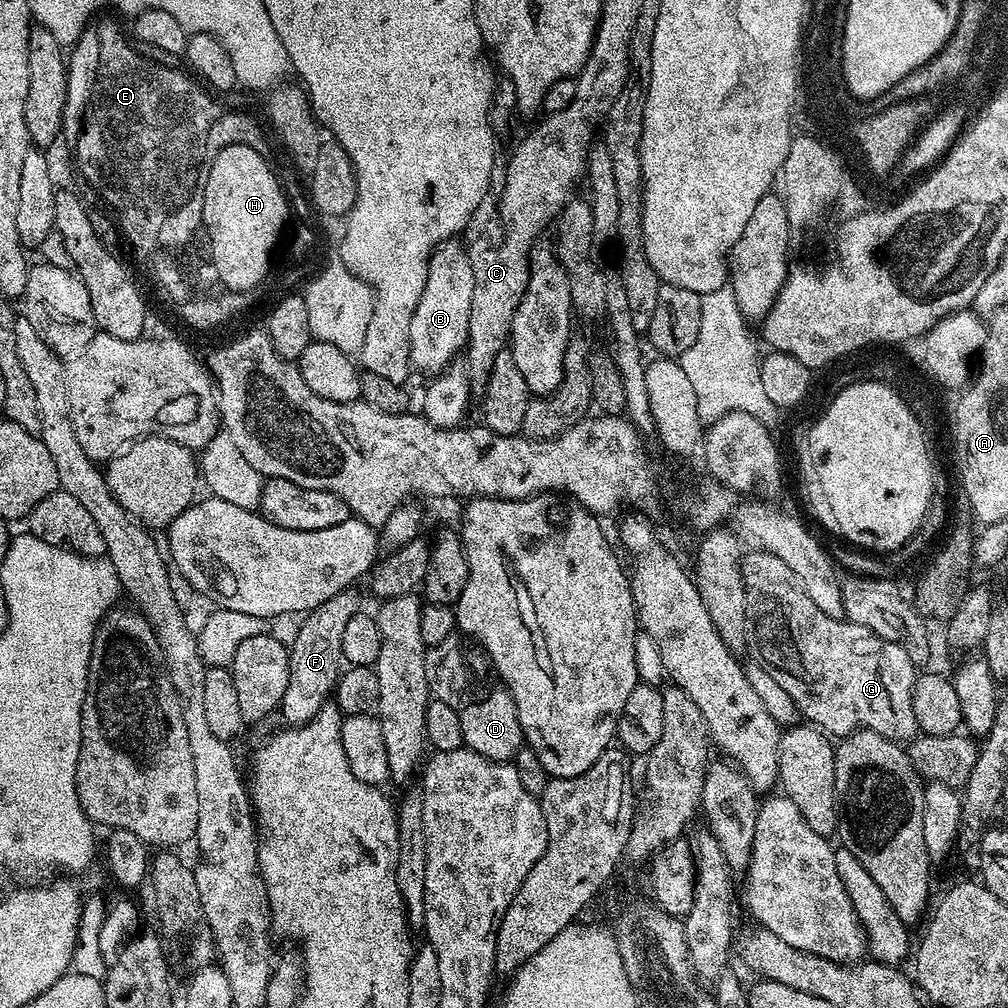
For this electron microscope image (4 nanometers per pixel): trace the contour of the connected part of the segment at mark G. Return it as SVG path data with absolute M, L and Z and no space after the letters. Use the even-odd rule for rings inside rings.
M752 550L742 560L744 589L746 590L746 628L750 633L750 648L756 651L760 662L782 689L796 702L796 711L807 723L836 738L868 728L897 742L908 742L917 735L912 691L918 675L918 666L906 654L901 644L892 644L866 626L835 620L822 614L810 594L802 590L802 582L777 556L769 552Z

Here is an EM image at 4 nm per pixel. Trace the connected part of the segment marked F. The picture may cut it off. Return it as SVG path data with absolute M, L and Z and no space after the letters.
M355 591L340 592L334 598L322 602L303 617L296 637L290 640L288 661L290 662L290 682L282 698L278 712L284 715L284 724L299 726L306 724L318 714L318 710L333 695L336 682L342 671L342 634L346 622L354 618L361 607Z

